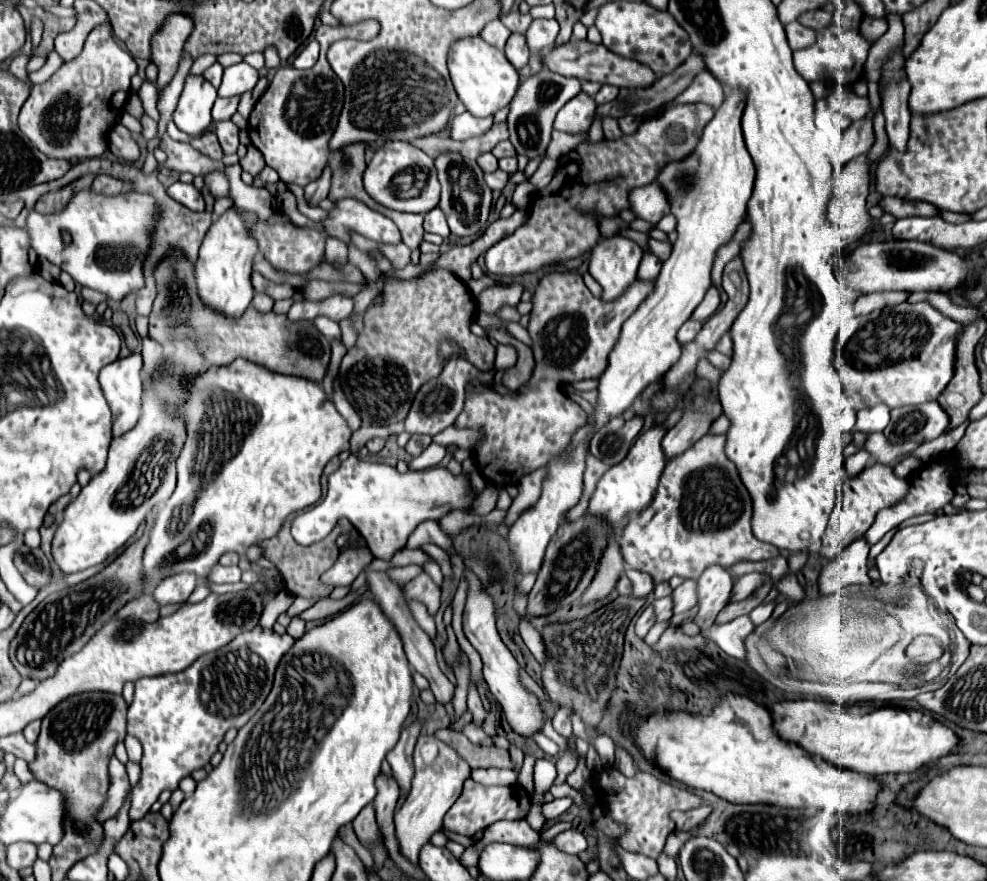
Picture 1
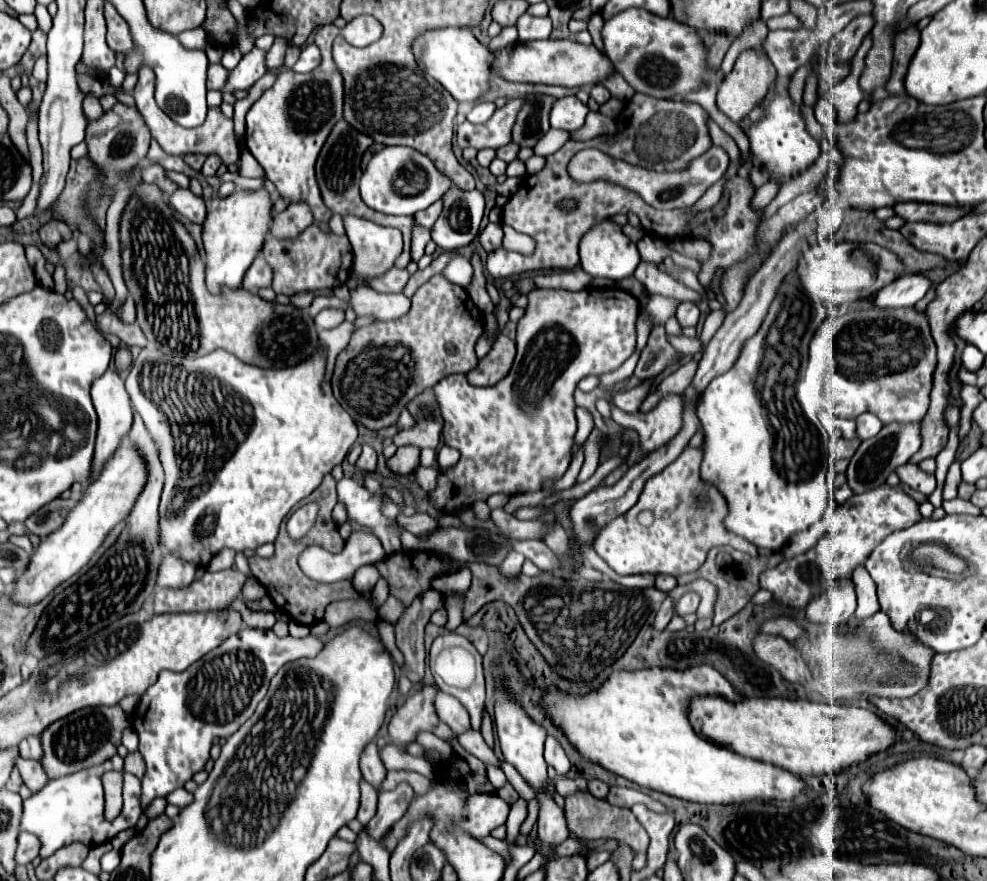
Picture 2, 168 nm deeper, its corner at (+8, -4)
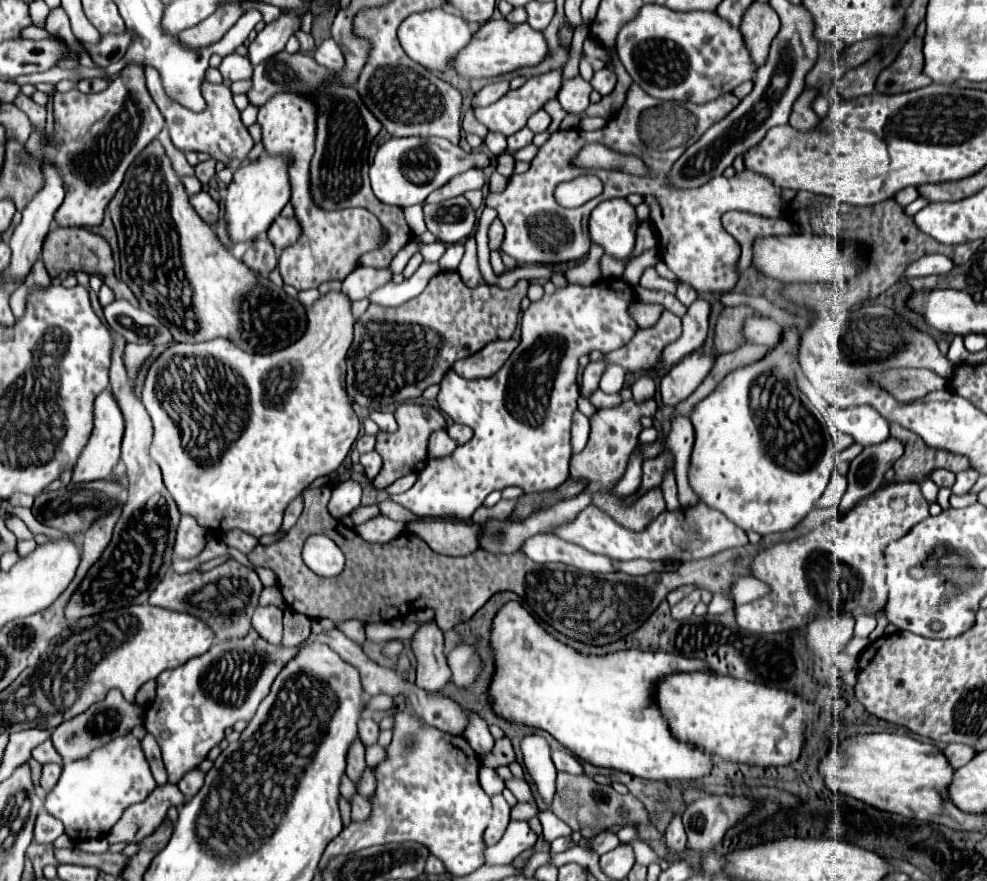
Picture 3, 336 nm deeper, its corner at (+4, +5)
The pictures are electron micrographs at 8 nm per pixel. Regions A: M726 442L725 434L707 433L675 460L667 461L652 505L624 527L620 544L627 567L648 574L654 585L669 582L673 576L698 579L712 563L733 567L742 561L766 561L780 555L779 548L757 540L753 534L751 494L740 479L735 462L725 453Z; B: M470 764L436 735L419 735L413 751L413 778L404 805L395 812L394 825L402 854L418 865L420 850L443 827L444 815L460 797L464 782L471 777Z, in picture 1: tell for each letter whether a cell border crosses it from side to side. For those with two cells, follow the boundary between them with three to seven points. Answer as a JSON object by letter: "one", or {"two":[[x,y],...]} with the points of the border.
{"A":"one","B":"one"}

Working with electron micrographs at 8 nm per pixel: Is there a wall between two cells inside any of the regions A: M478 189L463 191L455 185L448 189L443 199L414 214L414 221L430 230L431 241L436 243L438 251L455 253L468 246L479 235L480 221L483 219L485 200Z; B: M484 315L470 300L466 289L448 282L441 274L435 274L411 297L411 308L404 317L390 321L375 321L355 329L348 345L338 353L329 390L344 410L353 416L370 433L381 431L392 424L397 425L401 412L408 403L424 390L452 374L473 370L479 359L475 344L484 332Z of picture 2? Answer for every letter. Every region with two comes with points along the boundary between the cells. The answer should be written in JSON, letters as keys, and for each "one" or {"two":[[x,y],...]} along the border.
{"A":{"two":[[443,199],[441,212],[429,228]]},"B":"one"}

